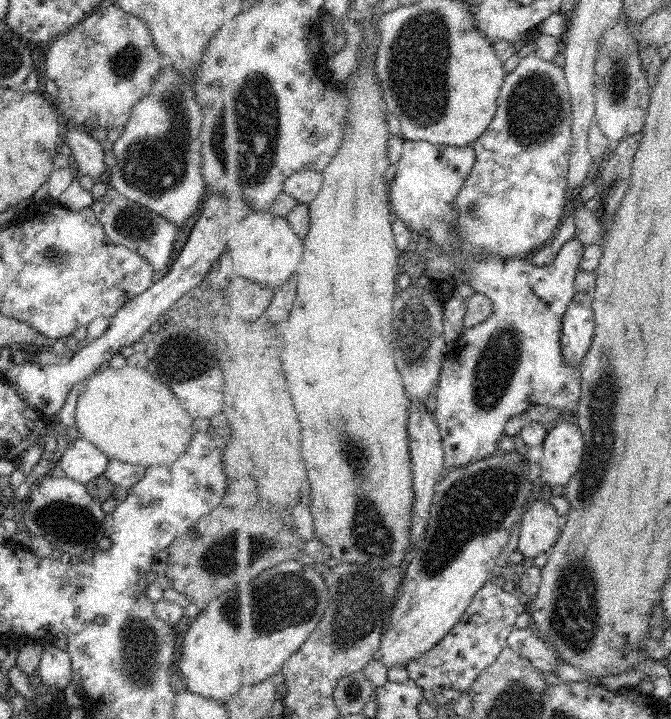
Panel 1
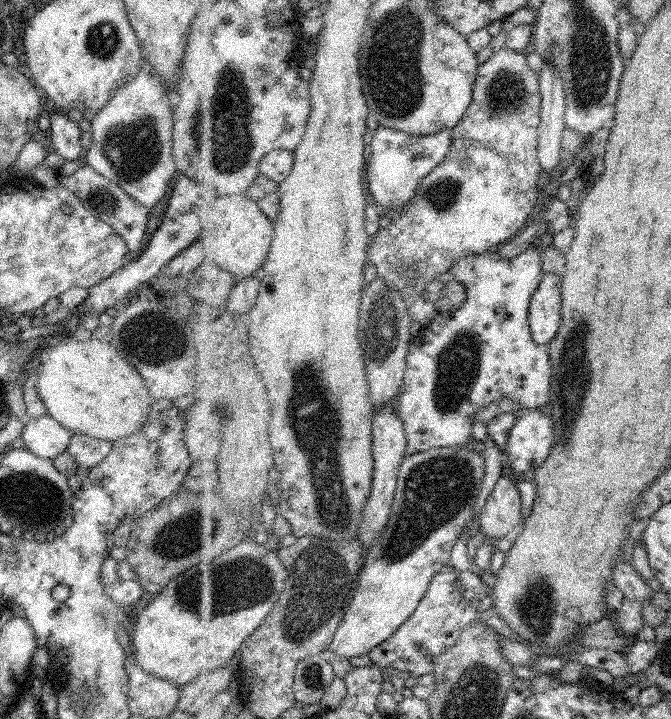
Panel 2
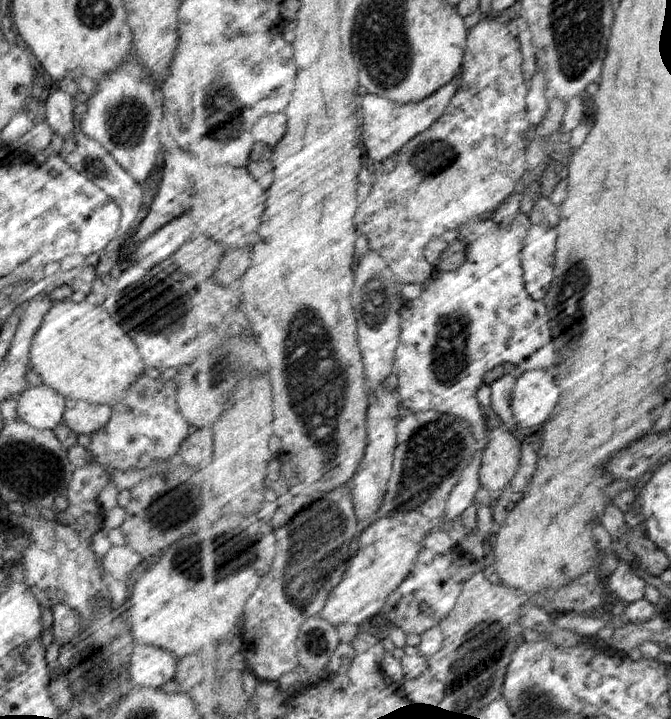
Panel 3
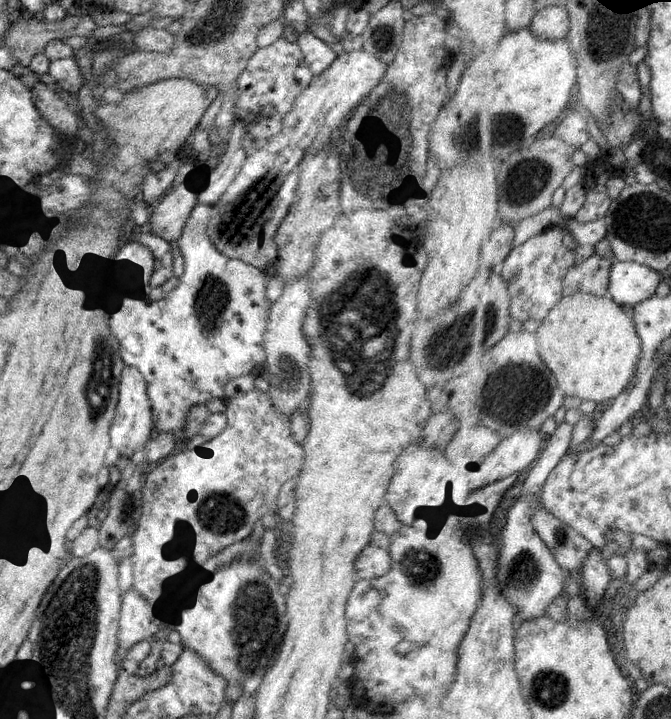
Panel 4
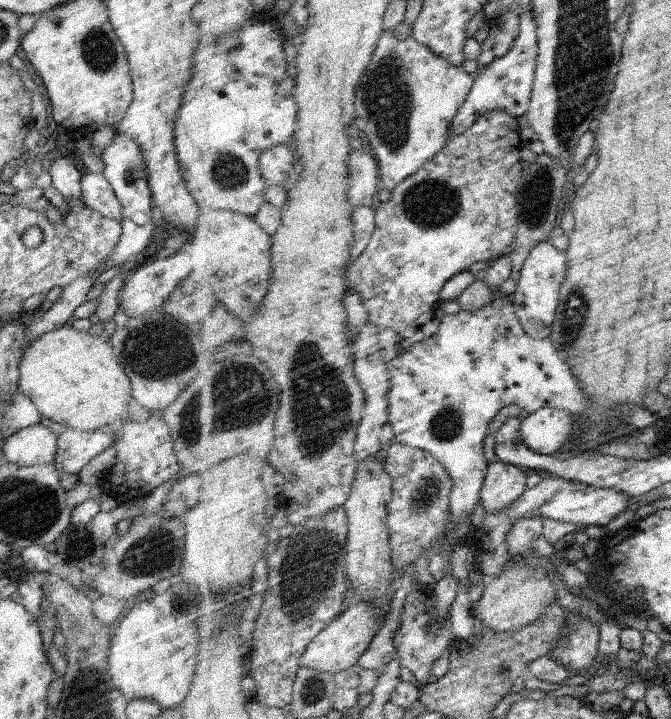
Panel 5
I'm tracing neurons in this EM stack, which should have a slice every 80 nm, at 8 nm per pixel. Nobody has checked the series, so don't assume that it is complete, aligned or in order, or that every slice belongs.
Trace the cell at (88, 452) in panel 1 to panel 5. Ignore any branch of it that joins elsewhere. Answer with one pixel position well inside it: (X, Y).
(33, 446)

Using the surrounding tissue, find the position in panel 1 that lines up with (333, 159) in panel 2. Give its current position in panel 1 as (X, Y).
(359, 177)

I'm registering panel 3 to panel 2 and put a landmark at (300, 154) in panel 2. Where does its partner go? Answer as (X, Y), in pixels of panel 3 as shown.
(293, 117)

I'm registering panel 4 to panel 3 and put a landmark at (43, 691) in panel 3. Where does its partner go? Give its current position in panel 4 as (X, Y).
(658, 12)

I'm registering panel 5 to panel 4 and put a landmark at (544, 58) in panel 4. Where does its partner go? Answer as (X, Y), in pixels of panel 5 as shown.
(150, 671)

